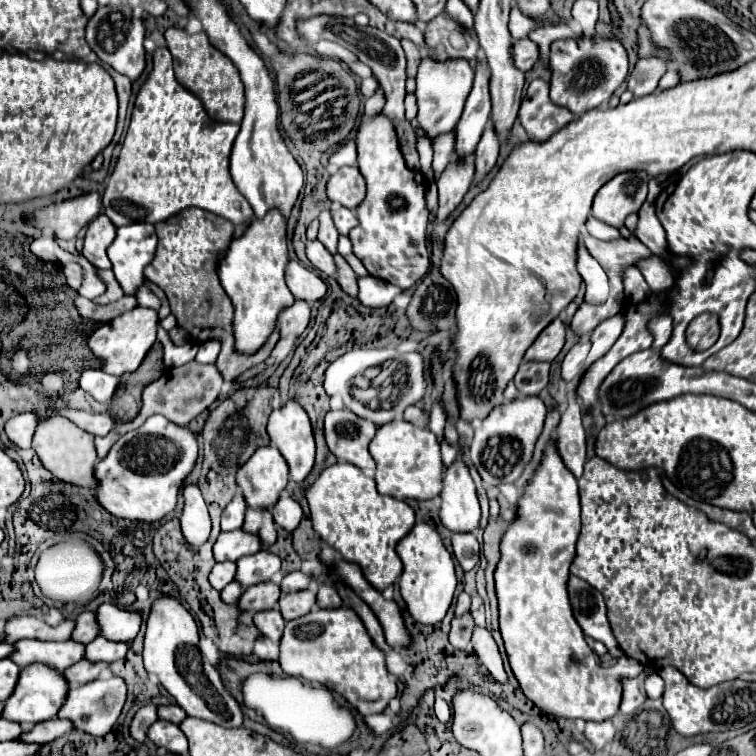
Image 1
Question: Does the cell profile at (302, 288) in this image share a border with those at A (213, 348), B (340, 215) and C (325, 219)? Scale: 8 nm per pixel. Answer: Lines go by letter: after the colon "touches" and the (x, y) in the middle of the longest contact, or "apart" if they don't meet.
A: apart
B: apart
C: apart

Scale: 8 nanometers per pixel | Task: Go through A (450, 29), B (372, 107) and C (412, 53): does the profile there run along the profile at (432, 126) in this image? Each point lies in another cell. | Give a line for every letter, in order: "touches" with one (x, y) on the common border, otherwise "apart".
A: touches (449, 58)
B: apart
C: touches (418, 65)

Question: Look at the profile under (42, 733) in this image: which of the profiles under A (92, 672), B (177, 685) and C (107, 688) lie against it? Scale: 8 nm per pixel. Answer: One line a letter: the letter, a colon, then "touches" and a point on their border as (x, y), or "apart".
A: apart
B: apart
C: touches (67, 720)

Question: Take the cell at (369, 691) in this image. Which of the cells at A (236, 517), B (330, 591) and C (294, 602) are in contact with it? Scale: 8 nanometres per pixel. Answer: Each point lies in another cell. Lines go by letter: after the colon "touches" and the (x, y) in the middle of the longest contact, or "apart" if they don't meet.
A: apart
B: touches (328, 608)
C: touches (301, 616)

